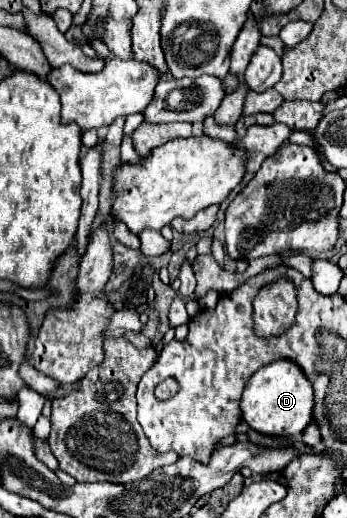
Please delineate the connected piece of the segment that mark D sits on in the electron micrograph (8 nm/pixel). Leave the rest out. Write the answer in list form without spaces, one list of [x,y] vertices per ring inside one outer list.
[[[276,360],[260,370],[256,370],[240,398],[242,420],[256,432],[266,436],[298,436],[312,422],[314,392],[310,382],[302,376],[302,370],[288,360]]]

